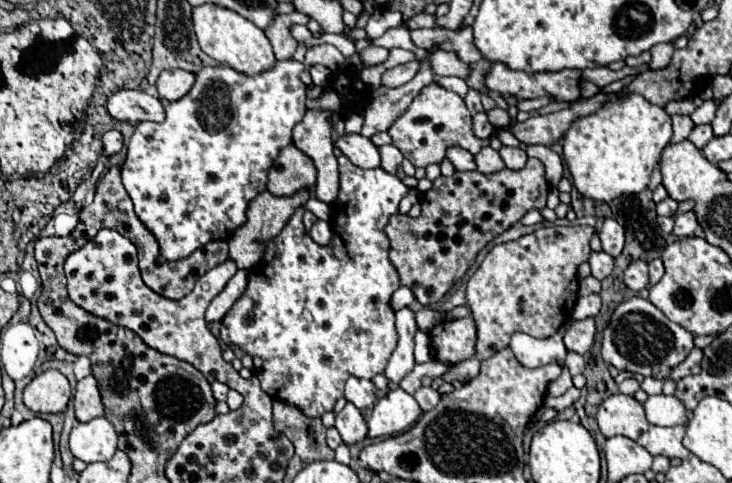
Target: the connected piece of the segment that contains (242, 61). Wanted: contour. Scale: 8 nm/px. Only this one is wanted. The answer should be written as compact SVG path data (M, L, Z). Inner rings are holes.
M204 3L204 5L198 5L192 9L192 21L194 21L194 33L200 43L200 49L208 57L216 59L218 63L226 63L232 69L246 73L246 75L256 75L274 65L276 57L272 53L270 41L266 39L264 31L254 27L254 23L250 23L236 11L230 11L220 5Z

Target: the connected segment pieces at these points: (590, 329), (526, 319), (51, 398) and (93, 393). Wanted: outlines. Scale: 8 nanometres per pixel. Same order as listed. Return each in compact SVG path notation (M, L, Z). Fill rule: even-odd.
M584 319L584 321L574 321L566 333L564 333L564 345L568 351L576 351L580 355L588 353L592 343L594 343L594 319Z
M542 227L534 233L528 233L516 241L496 245L484 257L482 265L470 277L466 285L466 299L476 321L478 329L478 343L476 343L476 359L484 361L490 359L500 349L508 347L512 333L522 331L538 339L546 339L558 333L564 321L570 317L570 311L578 299L578 265L588 261L592 249L590 239L596 233L594 227Z
M48 369L36 375L24 389L24 405L38 413L62 413L70 401L70 385L68 379L56 369Z
M92 375L78 381L76 393L74 393L74 409L76 409L78 421L82 421L82 423L104 415L98 385L96 385L96 379Z

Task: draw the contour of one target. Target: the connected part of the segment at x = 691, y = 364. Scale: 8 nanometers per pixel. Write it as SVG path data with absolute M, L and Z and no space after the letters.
M696 347L694 351L690 351L690 355L688 355L678 367L672 369L672 379L678 381L678 379L682 379L682 377L686 377L686 375L696 375L698 371L702 371L702 367L700 367L702 357L704 357L702 349Z

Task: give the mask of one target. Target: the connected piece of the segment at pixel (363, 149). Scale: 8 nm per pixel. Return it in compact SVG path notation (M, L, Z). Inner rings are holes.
M344 135L336 141L336 147L360 169L378 169L380 167L380 153L378 147L362 137L362 135Z

